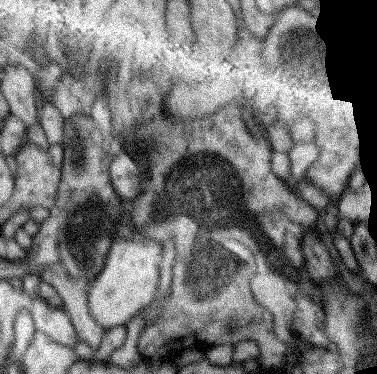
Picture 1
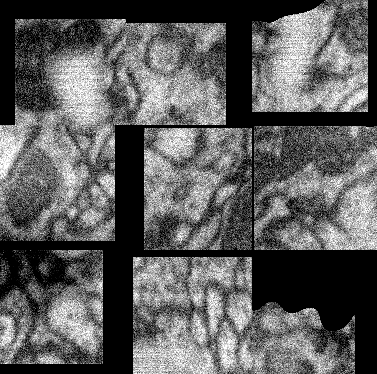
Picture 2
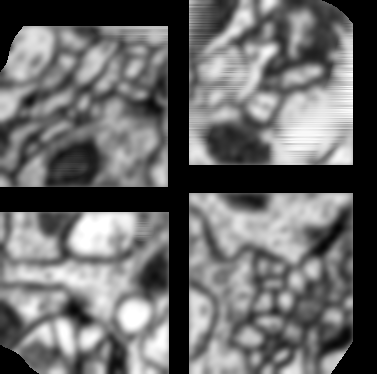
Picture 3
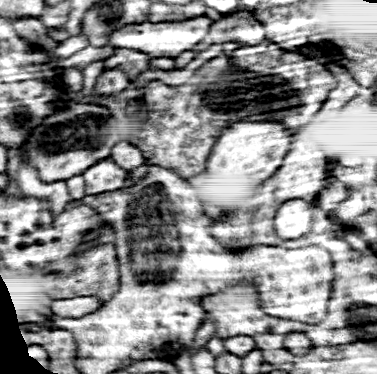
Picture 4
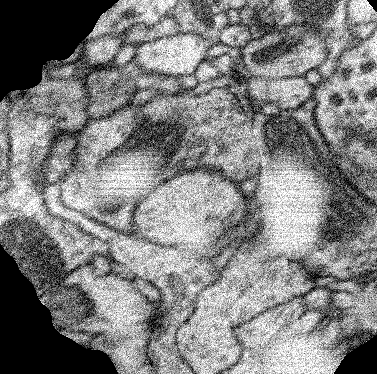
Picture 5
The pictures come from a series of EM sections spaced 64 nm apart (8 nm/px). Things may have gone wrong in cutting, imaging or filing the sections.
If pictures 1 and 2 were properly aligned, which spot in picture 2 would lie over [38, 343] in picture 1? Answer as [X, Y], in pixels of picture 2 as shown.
[364, 230]

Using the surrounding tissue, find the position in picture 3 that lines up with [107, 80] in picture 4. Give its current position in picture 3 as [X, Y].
[139, 66]

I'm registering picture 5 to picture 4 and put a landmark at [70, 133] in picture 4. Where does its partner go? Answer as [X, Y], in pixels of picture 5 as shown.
[286, 43]

